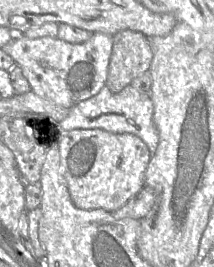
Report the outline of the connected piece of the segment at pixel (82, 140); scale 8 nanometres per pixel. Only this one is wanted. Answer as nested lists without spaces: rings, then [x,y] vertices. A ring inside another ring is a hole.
[[[75,129],[61,132],[57,141],[62,174],[77,208],[113,212],[145,186],[145,172],[152,155],[138,136],[102,129]]]

